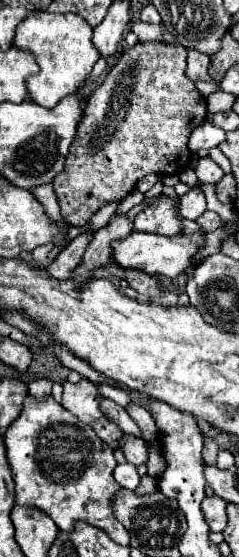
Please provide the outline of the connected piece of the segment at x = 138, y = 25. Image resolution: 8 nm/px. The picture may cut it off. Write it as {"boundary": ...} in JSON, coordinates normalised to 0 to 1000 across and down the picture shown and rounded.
{"boundary":[[[569,34],[569,38],[552,41],[544,56],[569,59],[569,66],[577,66],[586,74],[669,74],[669,63],[678,63],[686,48],[678,48],[678,41],[669,41],[669,45],[619,45],[619,41]]]}

